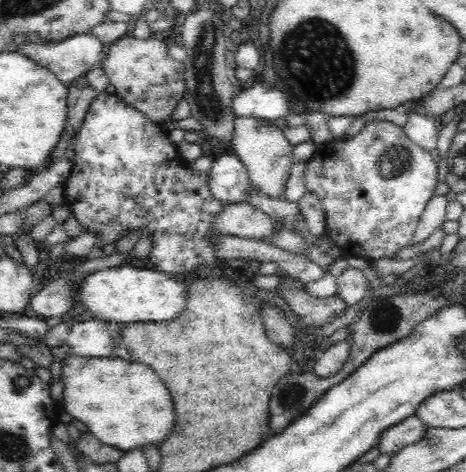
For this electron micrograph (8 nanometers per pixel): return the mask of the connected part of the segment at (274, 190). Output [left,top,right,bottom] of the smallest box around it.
[232,117,293,199]

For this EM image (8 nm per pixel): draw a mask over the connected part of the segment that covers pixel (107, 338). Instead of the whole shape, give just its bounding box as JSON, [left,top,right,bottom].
[65,320,113,358]

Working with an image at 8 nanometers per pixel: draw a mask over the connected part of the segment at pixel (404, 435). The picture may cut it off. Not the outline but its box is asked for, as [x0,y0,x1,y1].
[376,415,429,454]

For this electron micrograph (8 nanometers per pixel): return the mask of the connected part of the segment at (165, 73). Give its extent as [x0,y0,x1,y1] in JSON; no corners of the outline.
[100,35,186,124]

